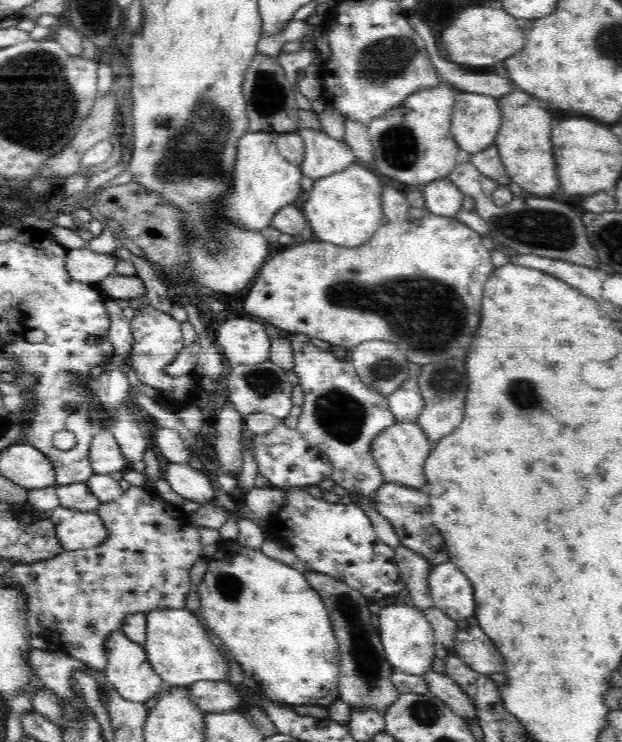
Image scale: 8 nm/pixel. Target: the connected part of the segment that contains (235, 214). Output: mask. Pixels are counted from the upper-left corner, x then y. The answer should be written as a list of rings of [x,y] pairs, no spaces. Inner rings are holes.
[[[250,130],[240,137],[237,159],[233,164],[233,183],[221,200],[221,212],[229,222],[254,232],[270,226],[274,214],[284,206],[294,204],[302,191],[302,171],[280,155],[275,137],[275,134]]]

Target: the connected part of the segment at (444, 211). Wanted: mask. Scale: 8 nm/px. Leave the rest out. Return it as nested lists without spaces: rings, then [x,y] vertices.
[[[447,178],[420,187],[424,195],[425,208],[427,212],[442,216],[455,217],[460,208],[465,194]]]

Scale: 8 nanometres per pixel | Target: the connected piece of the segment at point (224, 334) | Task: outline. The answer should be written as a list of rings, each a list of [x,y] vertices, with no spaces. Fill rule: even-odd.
[[[243,316],[225,319],[213,330],[213,339],[226,362],[237,365],[259,364],[270,359],[270,337],[264,331],[264,322]]]

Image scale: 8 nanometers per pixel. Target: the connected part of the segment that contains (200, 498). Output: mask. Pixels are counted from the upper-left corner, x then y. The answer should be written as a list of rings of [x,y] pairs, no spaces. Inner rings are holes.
[[[170,463],[164,475],[172,490],[184,499],[205,504],[212,501],[216,495],[207,476],[189,464]]]

